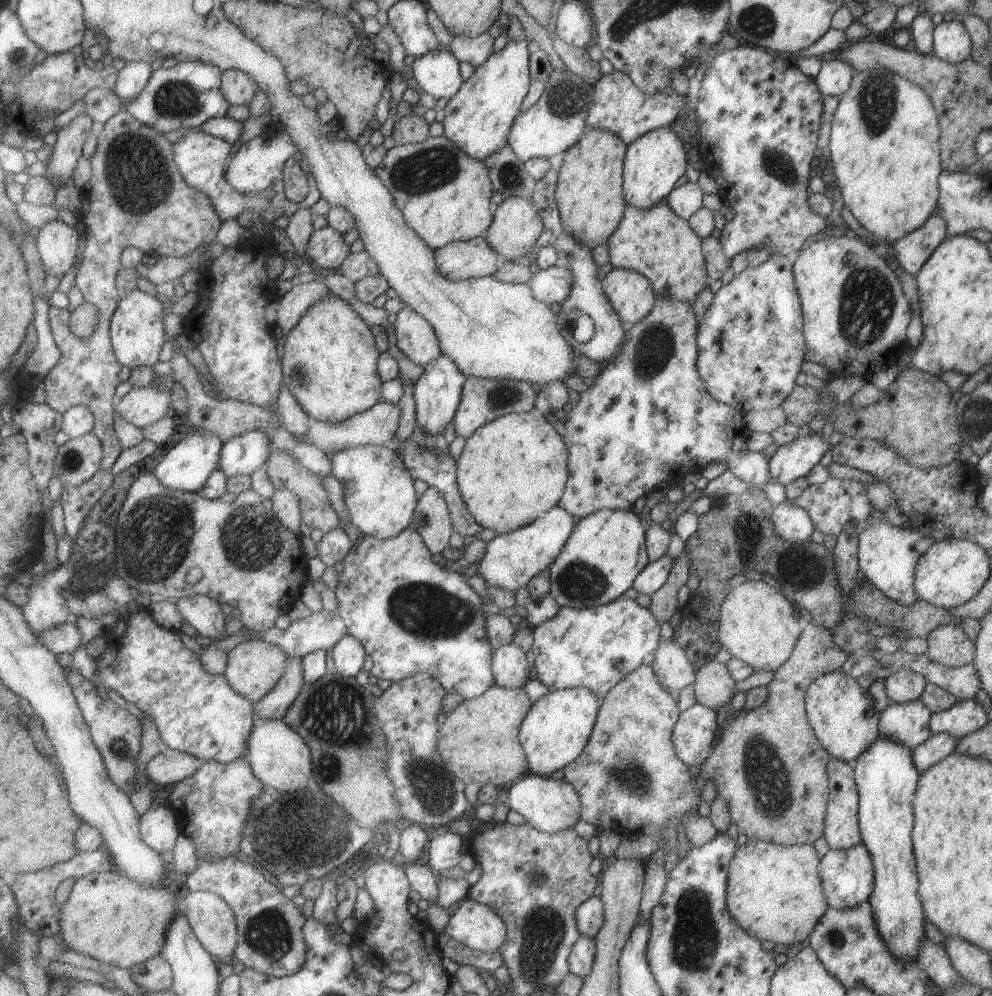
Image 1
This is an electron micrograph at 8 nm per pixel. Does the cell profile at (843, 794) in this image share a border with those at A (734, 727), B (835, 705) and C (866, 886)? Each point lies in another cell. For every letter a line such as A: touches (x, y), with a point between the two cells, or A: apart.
A: touches (827, 795)
B: touches (840, 759)
C: touches (844, 848)

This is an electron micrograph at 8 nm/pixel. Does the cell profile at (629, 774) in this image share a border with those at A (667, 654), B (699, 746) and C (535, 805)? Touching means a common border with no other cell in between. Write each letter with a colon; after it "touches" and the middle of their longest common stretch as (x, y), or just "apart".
A: touches (658, 683)
B: touches (672, 745)
C: touches (576, 795)

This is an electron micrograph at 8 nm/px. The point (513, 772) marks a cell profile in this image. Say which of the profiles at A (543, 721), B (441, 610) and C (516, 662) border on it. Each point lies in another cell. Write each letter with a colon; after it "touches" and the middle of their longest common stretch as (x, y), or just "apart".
A: touches (518, 741)
B: touches (480, 694)
C: touches (507, 687)

